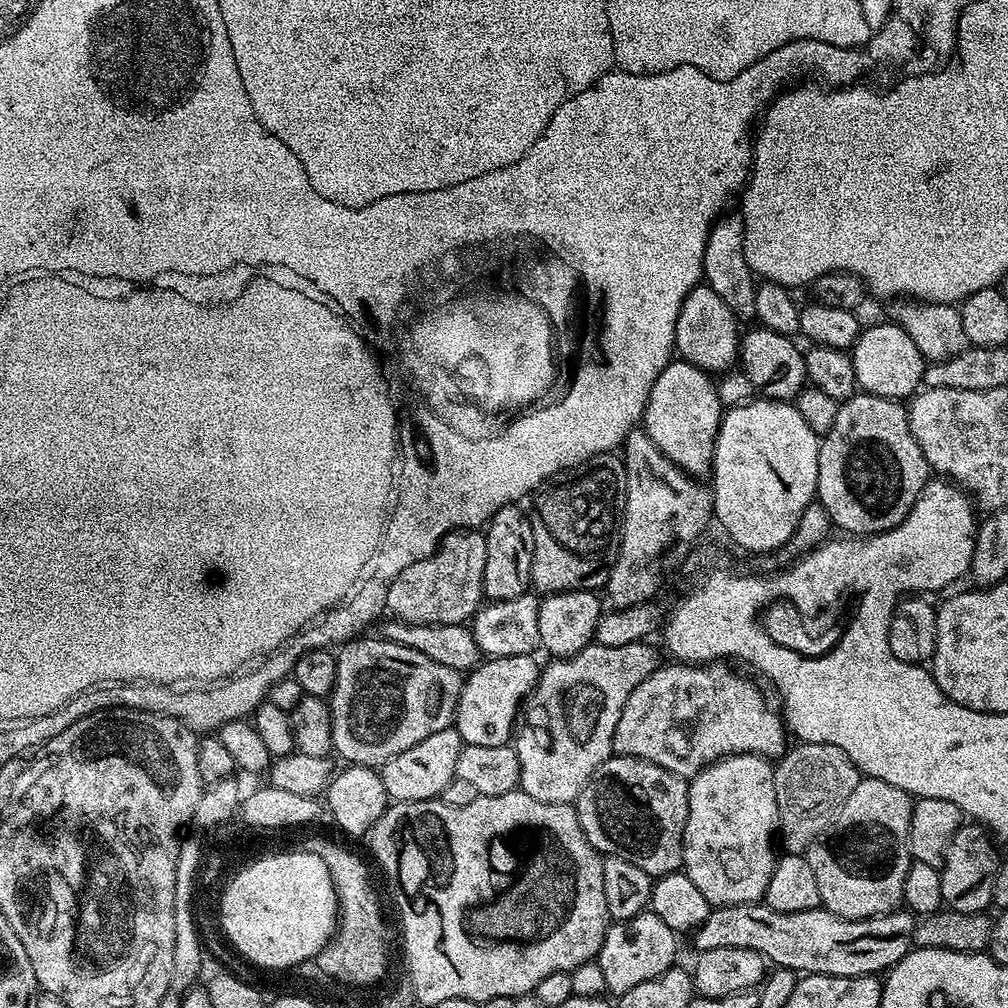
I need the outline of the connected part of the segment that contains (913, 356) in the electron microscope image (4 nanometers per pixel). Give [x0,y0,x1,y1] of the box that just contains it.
[850,322,926,401]

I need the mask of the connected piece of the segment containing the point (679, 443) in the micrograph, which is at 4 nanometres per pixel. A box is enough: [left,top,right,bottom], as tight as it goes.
[642,358,722,478]

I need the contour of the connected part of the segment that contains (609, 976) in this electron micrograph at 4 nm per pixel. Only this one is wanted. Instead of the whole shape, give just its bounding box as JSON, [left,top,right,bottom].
[598,910,678,994]

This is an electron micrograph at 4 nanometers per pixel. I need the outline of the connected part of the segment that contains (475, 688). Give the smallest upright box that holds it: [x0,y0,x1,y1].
[454,656,540,746]

